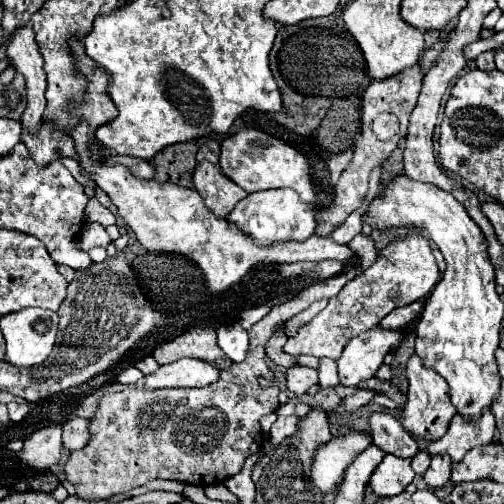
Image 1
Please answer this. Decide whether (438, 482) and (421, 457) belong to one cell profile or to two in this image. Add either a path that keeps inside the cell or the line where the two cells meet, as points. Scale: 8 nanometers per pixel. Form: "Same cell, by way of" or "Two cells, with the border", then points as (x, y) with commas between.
Two cells, with the border (423, 475), (424, 472), (426, 472), (426, 470), (430, 467), (431, 456)

